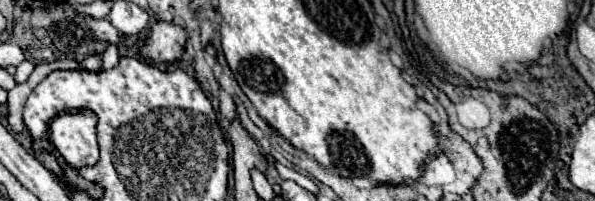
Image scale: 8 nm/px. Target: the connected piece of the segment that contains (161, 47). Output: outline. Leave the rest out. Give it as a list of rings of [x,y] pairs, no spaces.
[[[158,21],[154,23],[150,37],[142,49],[142,57],[146,61],[176,61],[184,53],[184,45],[188,41],[188,33],[184,27],[170,23],[170,21]]]

